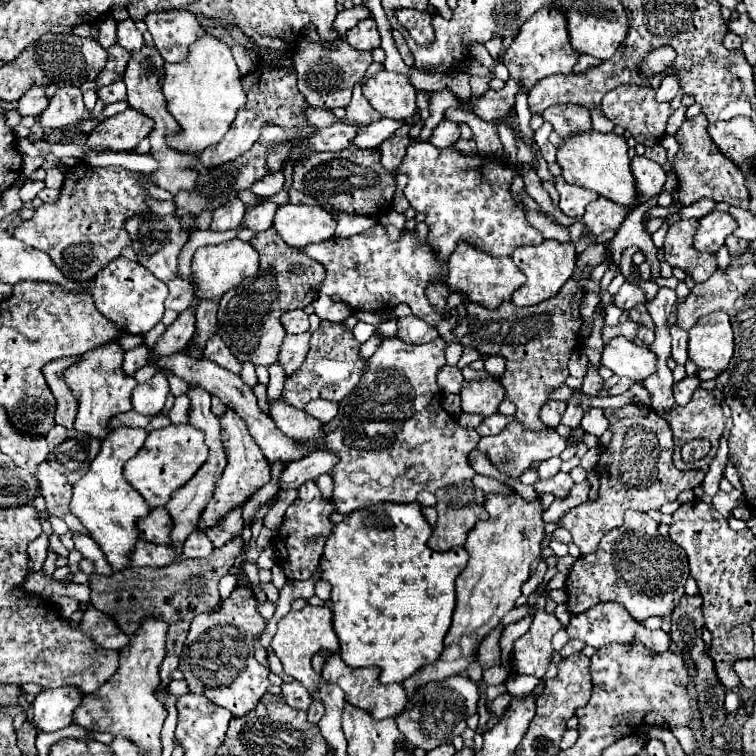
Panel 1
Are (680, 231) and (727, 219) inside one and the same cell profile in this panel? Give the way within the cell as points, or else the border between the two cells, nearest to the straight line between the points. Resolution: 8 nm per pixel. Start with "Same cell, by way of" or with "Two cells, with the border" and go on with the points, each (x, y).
Two cells, with the border (699, 220), (699, 227), (697, 228), (697, 231), (694, 235), (693, 246), (695, 247), (695, 250), (698, 250), (699, 252), (711, 253), (715, 255)

